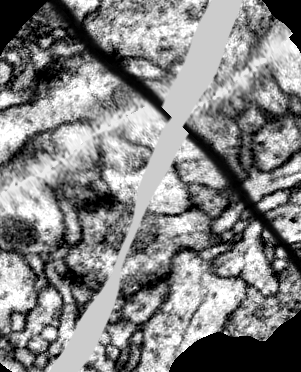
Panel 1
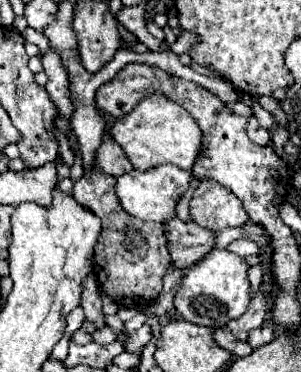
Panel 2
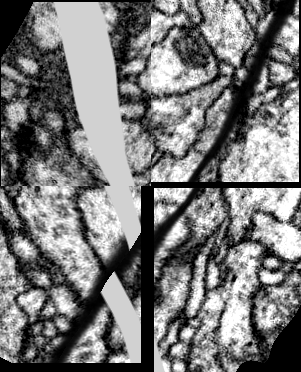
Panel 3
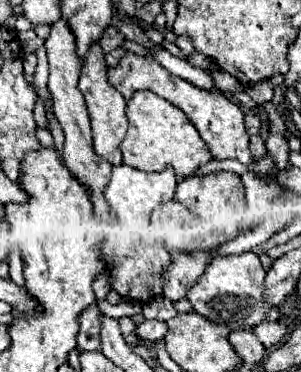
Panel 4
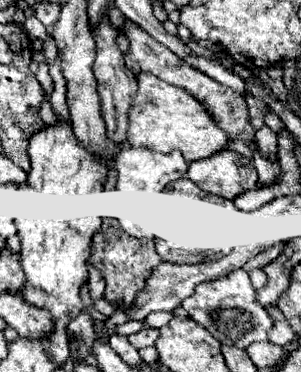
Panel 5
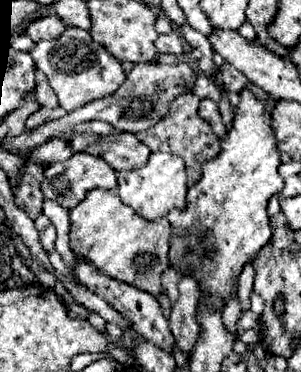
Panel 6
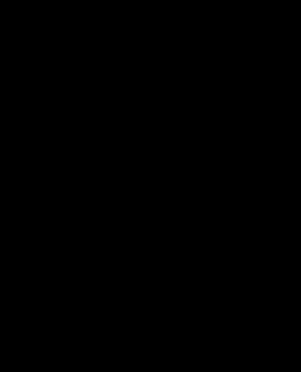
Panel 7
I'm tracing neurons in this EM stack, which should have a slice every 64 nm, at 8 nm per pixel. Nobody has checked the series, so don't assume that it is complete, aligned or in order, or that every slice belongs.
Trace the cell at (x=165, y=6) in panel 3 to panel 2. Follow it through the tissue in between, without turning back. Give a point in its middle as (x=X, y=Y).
(x=264, y=335)

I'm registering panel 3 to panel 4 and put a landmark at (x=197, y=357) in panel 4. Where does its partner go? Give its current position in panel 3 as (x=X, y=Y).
(x=230, y=21)

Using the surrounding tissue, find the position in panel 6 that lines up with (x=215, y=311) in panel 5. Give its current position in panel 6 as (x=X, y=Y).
(x=97, y=68)

